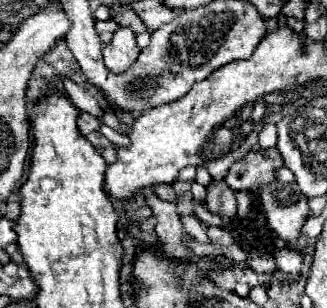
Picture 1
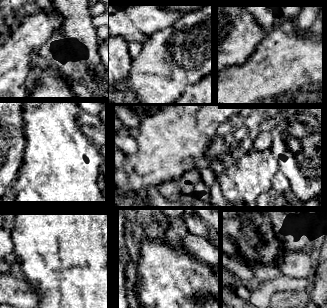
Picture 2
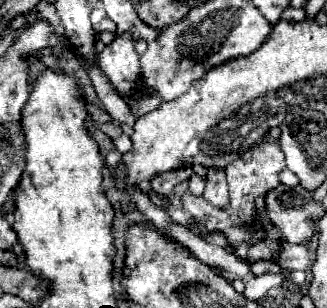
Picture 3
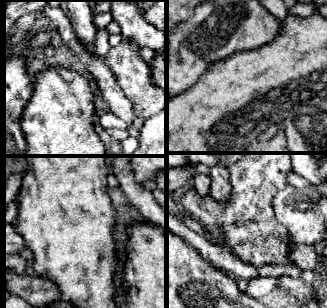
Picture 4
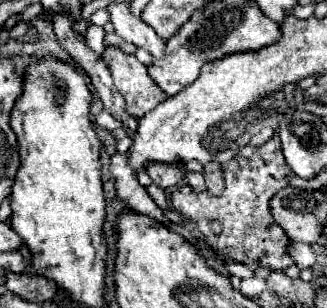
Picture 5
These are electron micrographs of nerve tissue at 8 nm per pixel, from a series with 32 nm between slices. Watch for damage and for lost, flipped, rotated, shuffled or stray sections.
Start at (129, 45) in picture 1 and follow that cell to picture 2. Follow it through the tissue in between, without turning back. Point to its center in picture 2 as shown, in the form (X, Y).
(113, 63)

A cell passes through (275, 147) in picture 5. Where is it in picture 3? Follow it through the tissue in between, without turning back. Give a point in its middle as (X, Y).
(250, 235)

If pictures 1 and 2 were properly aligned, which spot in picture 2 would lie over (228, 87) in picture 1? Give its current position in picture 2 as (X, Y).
(223, 93)

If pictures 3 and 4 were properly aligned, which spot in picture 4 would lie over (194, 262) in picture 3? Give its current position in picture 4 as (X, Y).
(199, 263)

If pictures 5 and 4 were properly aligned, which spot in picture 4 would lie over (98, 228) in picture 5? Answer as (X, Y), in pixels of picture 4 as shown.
(103, 232)

